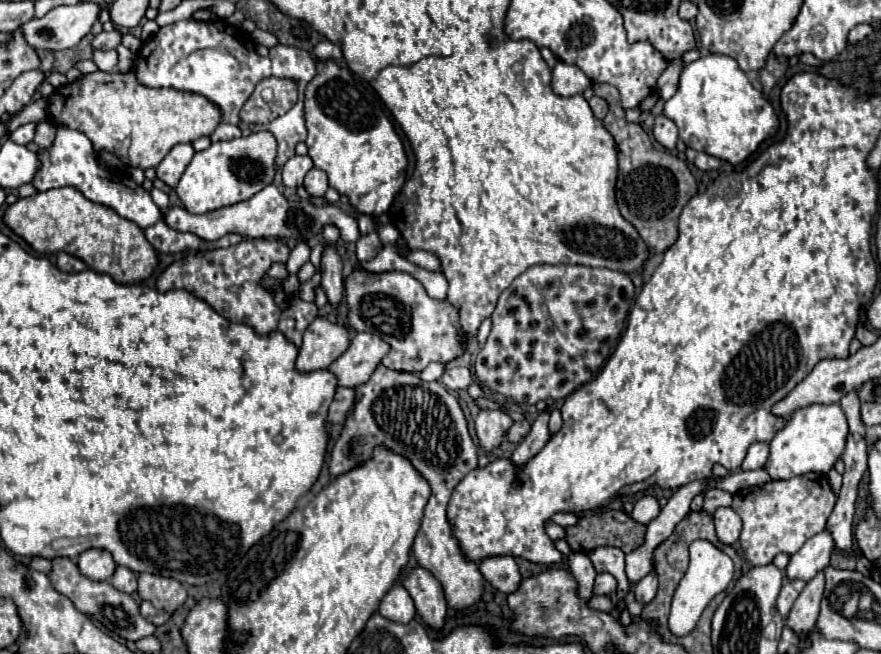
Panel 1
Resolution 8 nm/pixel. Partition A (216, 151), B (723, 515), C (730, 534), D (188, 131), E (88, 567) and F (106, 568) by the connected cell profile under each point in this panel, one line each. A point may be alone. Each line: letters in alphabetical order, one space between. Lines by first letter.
A
B C
D
E F

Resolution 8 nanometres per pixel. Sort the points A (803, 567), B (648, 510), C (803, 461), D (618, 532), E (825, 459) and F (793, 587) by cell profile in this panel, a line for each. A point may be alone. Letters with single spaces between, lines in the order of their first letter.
A
B
C E
D
F

